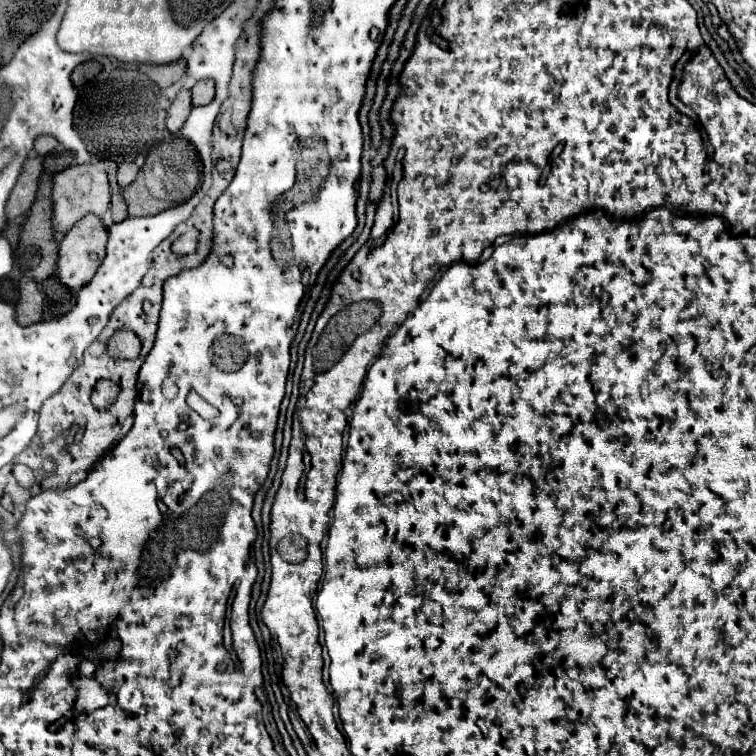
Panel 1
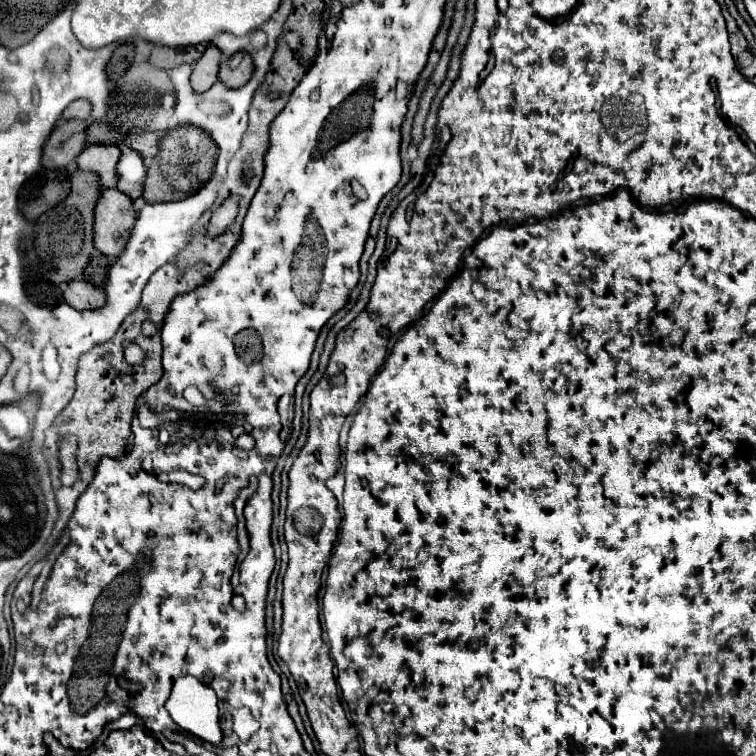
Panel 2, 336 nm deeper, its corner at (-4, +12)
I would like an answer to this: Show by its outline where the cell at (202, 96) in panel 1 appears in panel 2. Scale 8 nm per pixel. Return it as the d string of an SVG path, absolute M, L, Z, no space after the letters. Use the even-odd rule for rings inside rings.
M240 54L238 58L232 56L232 58L224 58L220 62L218 80L228 88L238 88L238 86L246 84L246 80L250 78L250 72L252 72L250 56Z

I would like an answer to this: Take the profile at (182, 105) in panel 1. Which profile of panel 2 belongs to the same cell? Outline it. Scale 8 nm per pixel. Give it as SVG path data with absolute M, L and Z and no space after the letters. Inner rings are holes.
M208 46L202 58L194 64L190 76L194 92L204 92L218 80L218 62L220 62L220 50L216 46Z

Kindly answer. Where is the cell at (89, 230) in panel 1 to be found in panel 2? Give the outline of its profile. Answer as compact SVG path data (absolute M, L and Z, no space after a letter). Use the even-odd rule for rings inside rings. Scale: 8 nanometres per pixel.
M102 190L94 208L94 248L108 258L116 258L130 236L136 220L132 200L120 190Z

